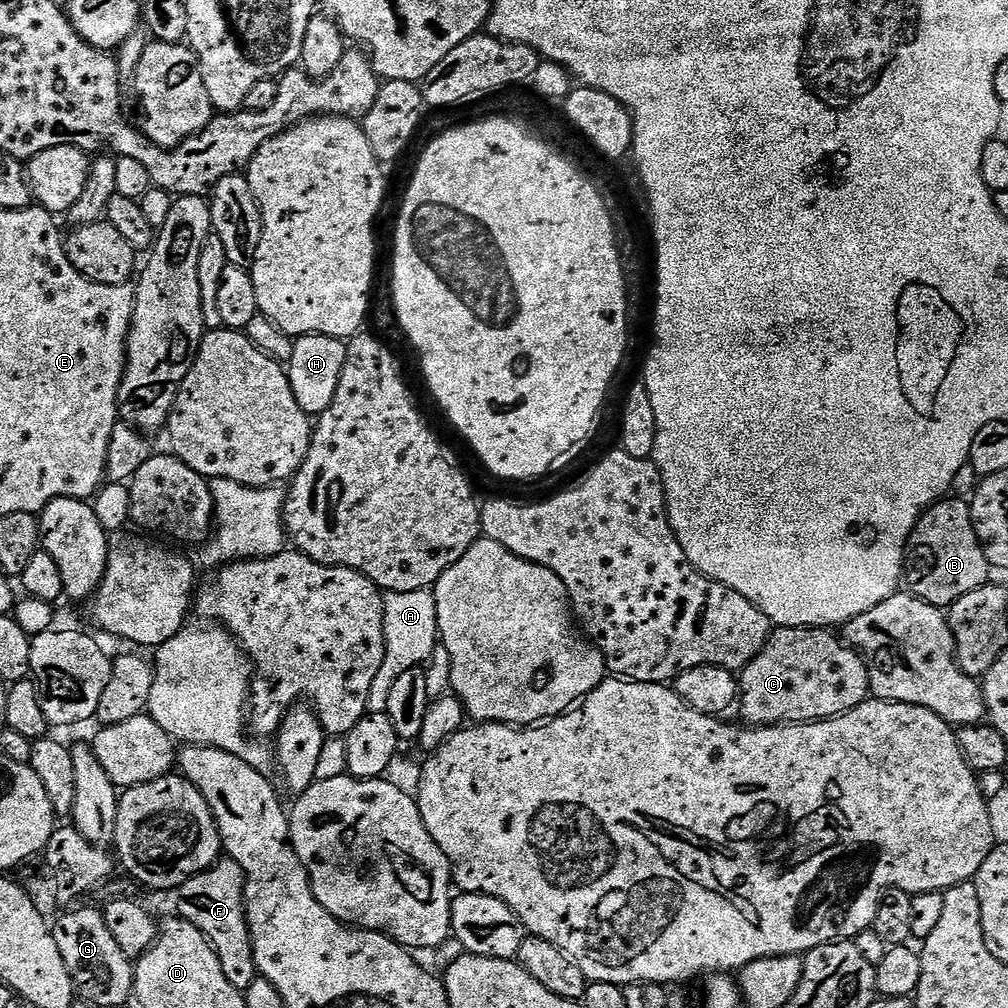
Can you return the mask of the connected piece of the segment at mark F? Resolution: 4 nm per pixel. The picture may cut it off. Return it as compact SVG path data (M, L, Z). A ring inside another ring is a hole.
M221 858L202 874L187 880L176 900L179 919L189 920L212 943L212 949L222 962L222 974L226 974L230 986L247 990L258 978L252 935L248 925L248 913L244 898L244 871L238 862Z

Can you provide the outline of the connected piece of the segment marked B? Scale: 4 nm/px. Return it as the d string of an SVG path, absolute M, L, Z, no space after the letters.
M941 498L920 516L904 550L903 579L911 595L947 610L958 598L989 583L990 565L972 521L972 505L964 498Z

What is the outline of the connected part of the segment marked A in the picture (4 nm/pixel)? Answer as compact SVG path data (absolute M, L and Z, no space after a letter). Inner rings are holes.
M423 588L409 592L384 592L383 598L384 661L382 670L378 670L378 678L374 678L374 686L370 690L368 712L387 713L390 690L394 687L394 682L398 682L398 677L406 674L406 670L414 670L431 661L438 646L440 631L435 591Z

